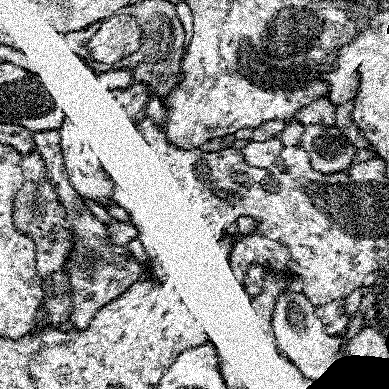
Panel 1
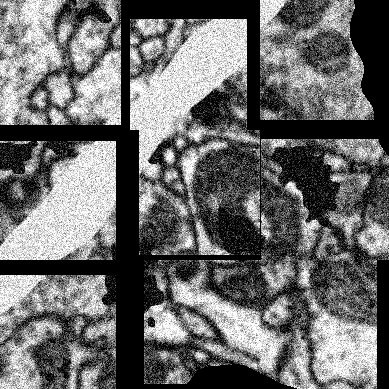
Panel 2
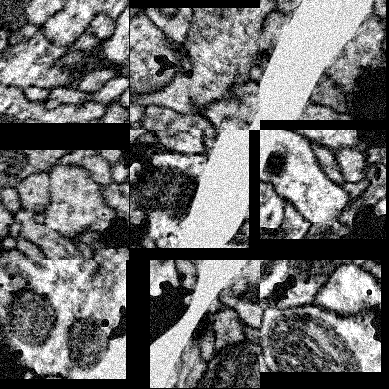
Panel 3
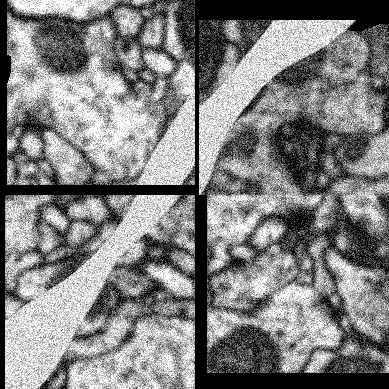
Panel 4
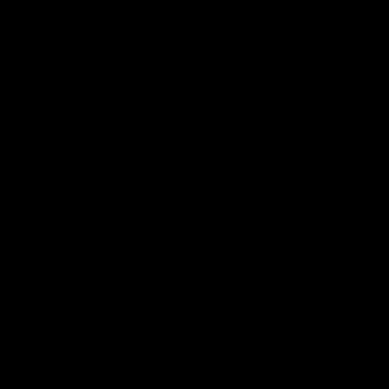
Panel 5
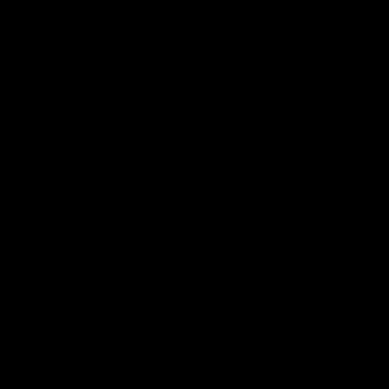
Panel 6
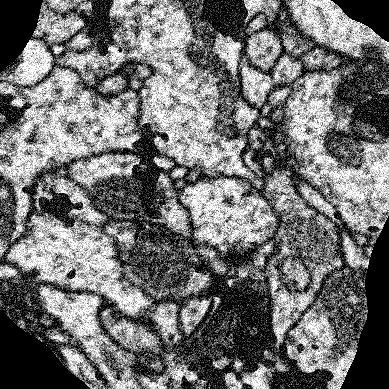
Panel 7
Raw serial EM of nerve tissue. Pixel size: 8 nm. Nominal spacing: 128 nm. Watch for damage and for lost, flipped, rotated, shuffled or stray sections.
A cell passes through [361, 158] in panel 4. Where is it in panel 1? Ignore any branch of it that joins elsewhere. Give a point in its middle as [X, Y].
[302, 340]

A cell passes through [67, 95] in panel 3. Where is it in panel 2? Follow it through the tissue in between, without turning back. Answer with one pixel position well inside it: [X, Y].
[67, 25]

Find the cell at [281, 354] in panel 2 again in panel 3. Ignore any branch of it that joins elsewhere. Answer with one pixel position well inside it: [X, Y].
[284, 157]

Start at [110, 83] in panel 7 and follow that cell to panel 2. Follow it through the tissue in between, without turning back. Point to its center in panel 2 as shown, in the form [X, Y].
[39, 100]

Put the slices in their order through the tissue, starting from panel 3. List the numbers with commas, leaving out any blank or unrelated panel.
3, 2, 7, 1, 4

